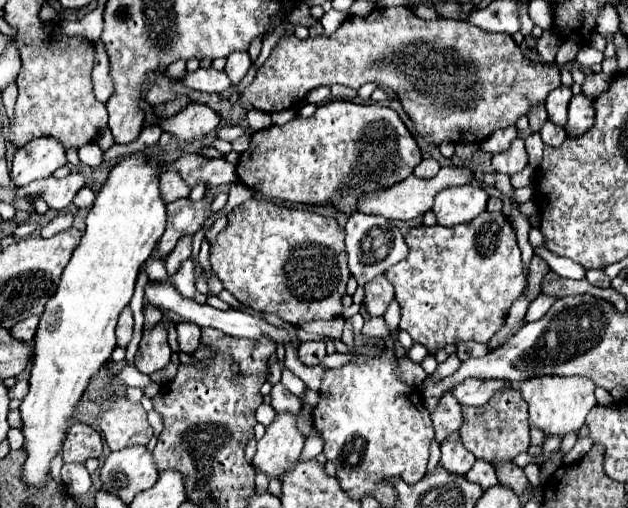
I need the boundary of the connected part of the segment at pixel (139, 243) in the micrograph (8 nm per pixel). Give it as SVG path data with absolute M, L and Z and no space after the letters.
M137 155L121 159L111 169L107 183L97 193L95 205L87 215L85 235L77 245L77 249L73 251L73 257L61 275L53 299L49 299L49 303L45 305L45 311L39 319L37 335L33 339L35 347L33 347L33 367L29 377L29 393L19 405L21 419L23 419L21 431L25 437L23 449L27 453L21 481L27 487L33 489L45 487L51 459L61 451L67 433L67 423L89 379L107 363L113 349L117 347L115 343L117 317L123 311L123 307L129 305L139 269L153 253L153 247L161 239L163 231L165 231L165 203L159 195L159 167L147 163L145 157L137 157Z

